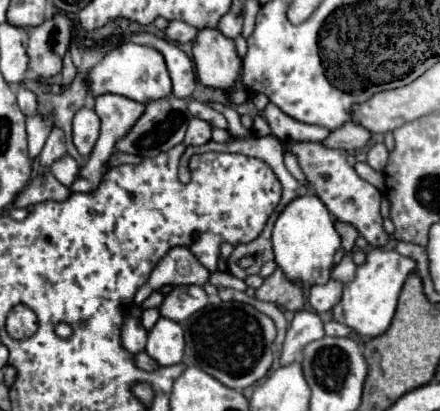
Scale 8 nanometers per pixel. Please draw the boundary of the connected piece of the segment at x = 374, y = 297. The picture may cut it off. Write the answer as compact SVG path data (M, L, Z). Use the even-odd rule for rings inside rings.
M370 249L366 253L366 263L358 267L354 281L344 285L344 295L332 309L332 319L348 325L352 331L364 337L378 337L386 333L396 311L400 289L412 271L416 271L416 263L410 257L402 257L394 249Z

